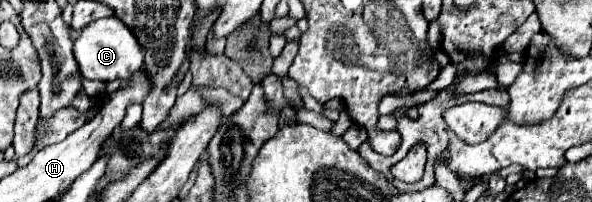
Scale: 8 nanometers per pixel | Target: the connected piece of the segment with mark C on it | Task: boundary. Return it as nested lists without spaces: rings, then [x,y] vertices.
[[[116,16],[88,24],[88,28],[84,28],[74,40],[74,56],[80,64],[82,76],[100,82],[126,80],[132,76],[132,72],[136,72],[144,64],[144,48],[140,46],[138,38],[132,34],[132,30]]]

